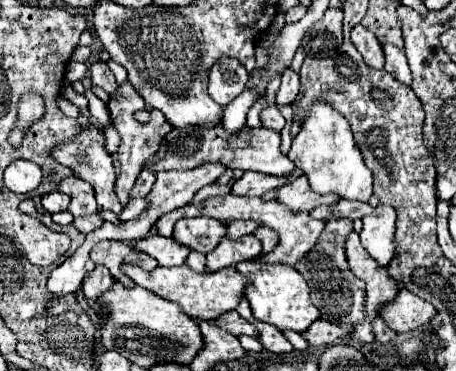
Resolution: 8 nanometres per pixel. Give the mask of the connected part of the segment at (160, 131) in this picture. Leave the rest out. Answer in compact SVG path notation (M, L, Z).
M125 83L125 85L119 87L117 97L109 101L107 109L109 109L109 113L111 113L111 125L113 125L113 127L117 129L117 133L121 135L121 143L119 143L119 149L117 149L117 157L119 157L119 177L117 177L117 181L115 181L115 193L117 193L119 201L121 201L121 205L125 207L125 205L129 203L129 193L131 193L131 189L133 189L133 183L135 183L139 171L141 171L141 169L145 167L145 163L157 153L161 139L163 139L173 127L167 123L167 119L161 115L161 111L151 111L151 119L149 119L149 123L145 123L145 125L141 125L139 121L135 121L133 111L145 109L145 103L143 103L141 95L137 95L137 91L135 91L129 83Z

